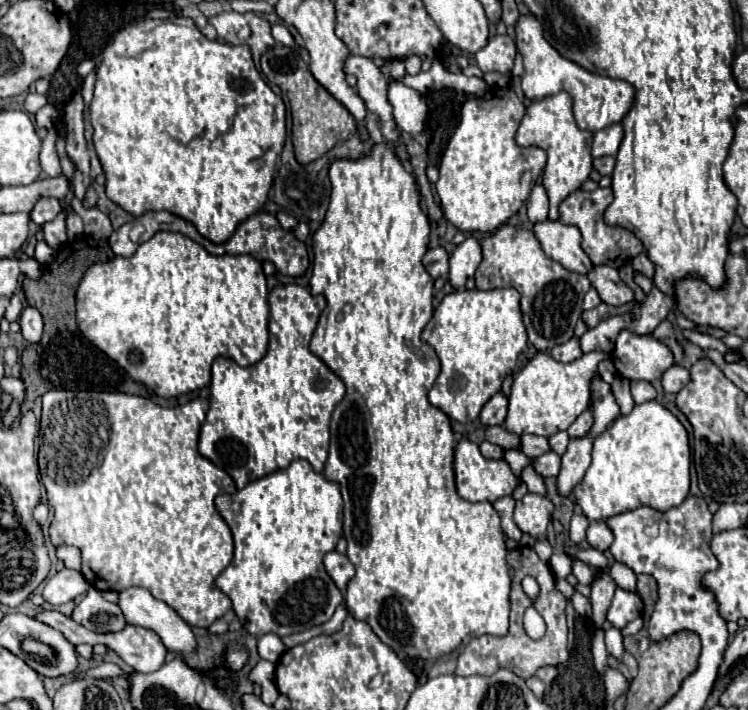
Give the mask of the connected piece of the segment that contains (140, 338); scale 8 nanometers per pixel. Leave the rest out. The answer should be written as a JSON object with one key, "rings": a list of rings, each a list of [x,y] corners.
{"rings":[[[158,232],[148,242],[140,244],[132,258],[114,258],[106,264],[94,264],[86,270],[78,292],[76,292],[76,322],[80,332],[102,352],[106,352],[120,368],[124,368],[136,382],[142,382],[146,388],[156,392],[162,398],[174,398],[180,394],[188,394],[196,388],[204,388],[210,384],[210,366],[218,356],[234,358],[238,366],[252,366],[260,362],[268,350],[268,284],[262,272],[262,264],[254,256],[212,256],[200,244],[190,240],[180,232]]]}

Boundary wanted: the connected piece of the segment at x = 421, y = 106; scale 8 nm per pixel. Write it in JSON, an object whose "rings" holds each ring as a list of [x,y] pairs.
{"rings":[[[394,82],[388,86],[388,100],[394,108],[396,124],[412,138],[422,134],[426,112],[428,112],[422,94],[416,92],[414,88],[404,86],[402,82]]]}

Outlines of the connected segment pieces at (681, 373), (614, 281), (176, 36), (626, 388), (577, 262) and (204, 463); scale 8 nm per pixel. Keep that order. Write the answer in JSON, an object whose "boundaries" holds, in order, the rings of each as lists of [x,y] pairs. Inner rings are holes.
{"boundaries":[[[[674,364],[674,366],[670,366],[670,368],[664,372],[664,376],[662,376],[662,388],[664,388],[666,392],[680,392],[680,390],[688,384],[688,380],[690,380],[688,370]]],[[[594,266],[588,274],[590,284],[598,290],[600,300],[612,306],[620,306],[632,300],[632,290],[620,280],[618,270],[610,268],[610,266]]],[[[180,16],[174,22],[164,20],[146,20],[138,24],[130,24],[124,30],[120,30],[114,40],[106,46],[102,56],[102,66],[98,70],[96,86],[94,86],[94,100],[90,104],[90,122],[94,126],[94,148],[100,158],[100,164],[104,168],[106,176],[106,196],[130,212],[132,216],[146,214],[148,210],[168,210],[186,222],[194,224],[196,230],[212,240],[214,244],[224,244],[236,230],[236,226],[244,220],[256,214],[268,200],[268,192],[274,180],[276,162],[282,152],[284,140],[286,140],[286,116],[284,116],[284,102],[280,96],[272,92],[272,88],[262,80],[258,74],[252,54],[246,44],[232,46],[232,44],[220,44],[216,40],[208,40],[200,34],[196,24],[190,18]]],[[[618,376],[618,378],[614,378],[614,382],[610,386],[612,386],[614,398],[620,406],[620,414],[628,414],[634,408],[634,398],[630,394],[630,382],[626,378]]],[[[544,220],[536,222],[532,232],[542,244],[546,256],[560,262],[566,270],[586,274],[592,268],[590,258],[580,248],[582,236],[576,226],[568,226],[560,220]]],[[[50,390],[42,398],[42,422],[40,422],[40,450],[38,450],[38,464],[40,464],[40,476],[44,482],[44,488],[48,492],[48,502],[54,508],[54,518],[50,524],[50,540],[54,546],[76,546],[82,552],[82,574],[90,586],[96,590],[116,590],[122,592],[132,586],[142,586],[152,592],[156,600],[166,602],[170,608],[174,608],[182,620],[186,620],[190,626],[208,628],[214,620],[222,618],[226,610],[230,608],[230,600],[214,586],[214,578],[232,562],[232,532],[224,518],[218,514],[214,506],[214,498],[222,492],[228,492],[230,488],[236,488],[232,478],[214,466],[208,458],[200,456],[198,452],[198,432],[201,421],[206,418],[206,410],[202,401],[195,399],[186,406],[176,408],[162,408],[156,406],[152,400],[142,396],[132,396],[124,392],[74,392],[74,390]],[[88,454],[104,454],[102,462],[88,460]]]]}

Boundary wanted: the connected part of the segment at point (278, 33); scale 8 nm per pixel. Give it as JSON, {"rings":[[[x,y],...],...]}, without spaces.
{"rings":[[[274,24],[272,26],[272,36],[277,43],[282,44],[283,46],[298,48],[293,36],[284,24]]]}

